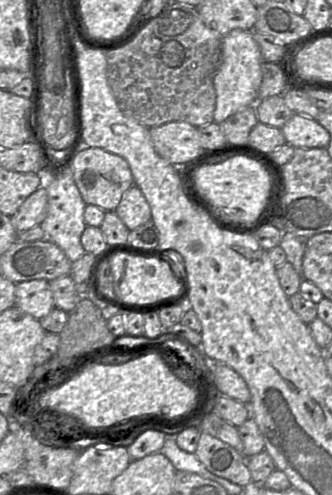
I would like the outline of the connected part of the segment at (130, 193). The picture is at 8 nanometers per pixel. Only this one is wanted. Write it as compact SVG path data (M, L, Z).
M136 185L123 194L115 213L130 231L151 220L150 206Z

